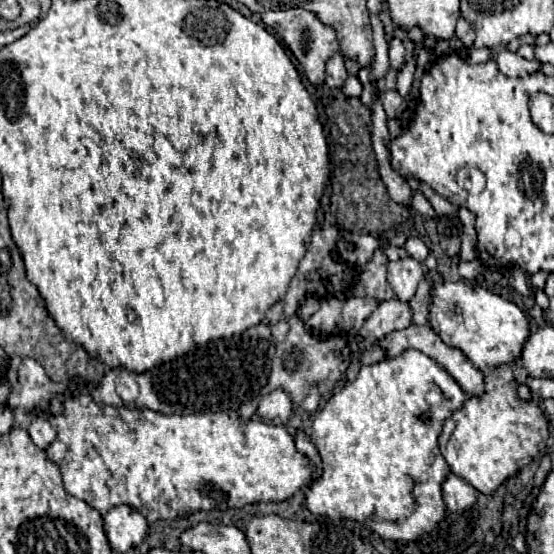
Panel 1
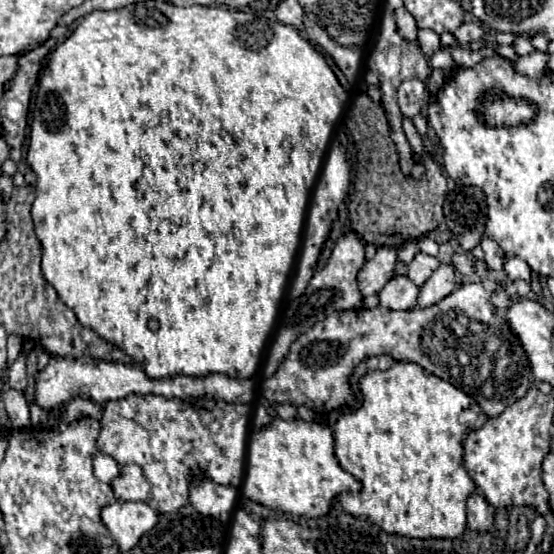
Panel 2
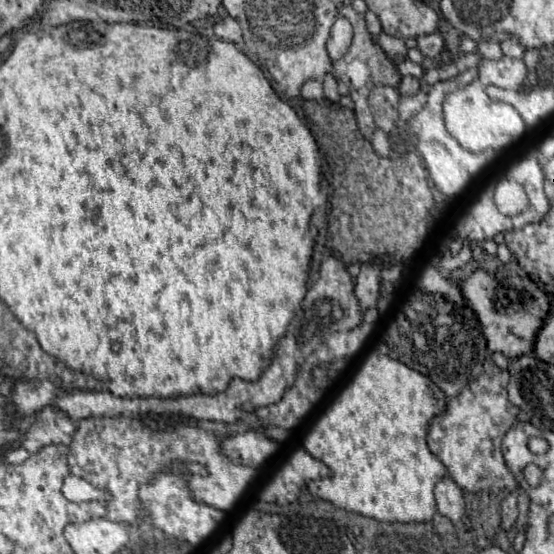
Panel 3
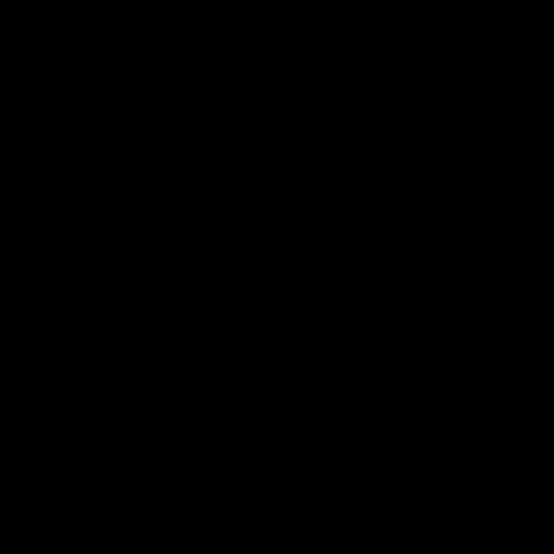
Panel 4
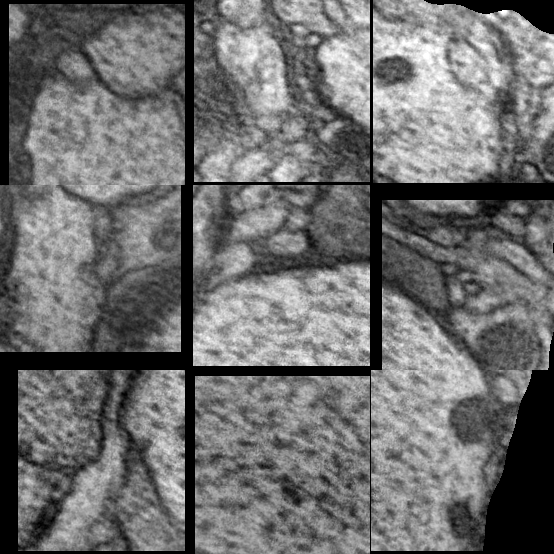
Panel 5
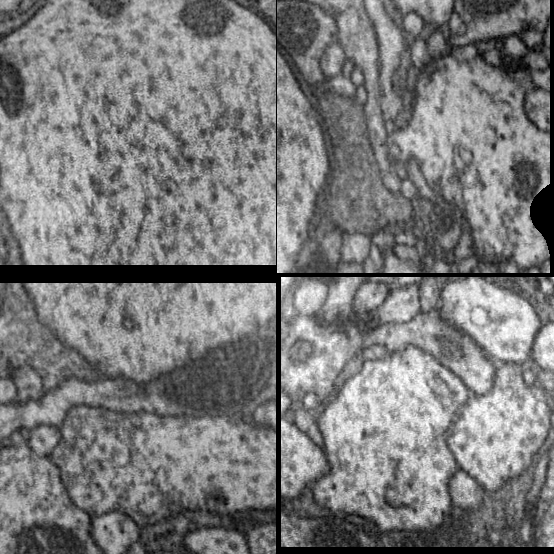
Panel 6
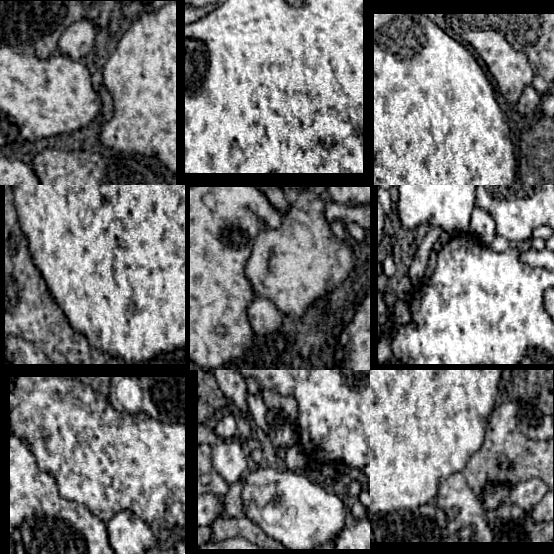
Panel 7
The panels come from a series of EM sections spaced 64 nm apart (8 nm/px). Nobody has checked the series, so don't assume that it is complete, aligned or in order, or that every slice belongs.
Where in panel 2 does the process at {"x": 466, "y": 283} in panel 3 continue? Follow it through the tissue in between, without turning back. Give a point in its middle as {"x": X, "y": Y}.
{"x": 553, "y": 344}

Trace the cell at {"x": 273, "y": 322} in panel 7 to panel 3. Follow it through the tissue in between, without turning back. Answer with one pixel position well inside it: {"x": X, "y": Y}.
{"x": 450, "y": 497}

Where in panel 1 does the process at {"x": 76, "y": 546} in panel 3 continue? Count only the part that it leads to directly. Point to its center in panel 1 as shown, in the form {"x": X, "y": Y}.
{"x": 126, "y": 528}

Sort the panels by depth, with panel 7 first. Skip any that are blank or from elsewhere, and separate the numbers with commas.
7, 1, 6, 5, 2, 3

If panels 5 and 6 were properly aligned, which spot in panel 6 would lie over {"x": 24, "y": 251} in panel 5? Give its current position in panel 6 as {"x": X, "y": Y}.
{"x": 254, "y": 499}

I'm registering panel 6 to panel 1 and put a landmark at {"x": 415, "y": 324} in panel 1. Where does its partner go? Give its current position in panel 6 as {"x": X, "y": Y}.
{"x": 419, "y": 316}

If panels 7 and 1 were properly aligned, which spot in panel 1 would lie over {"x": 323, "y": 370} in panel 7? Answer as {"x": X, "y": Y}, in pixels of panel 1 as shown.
{"x": 495, "y": 179}

